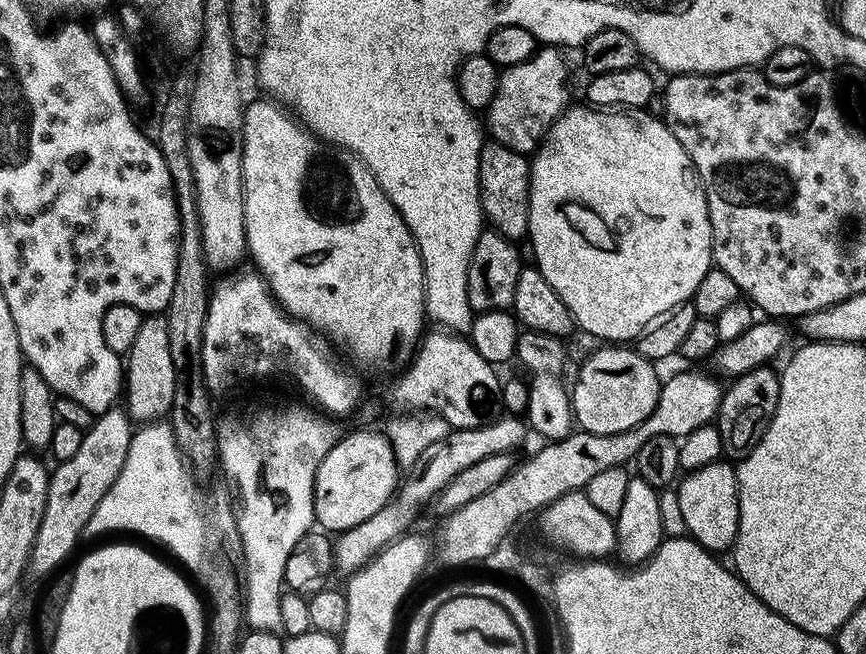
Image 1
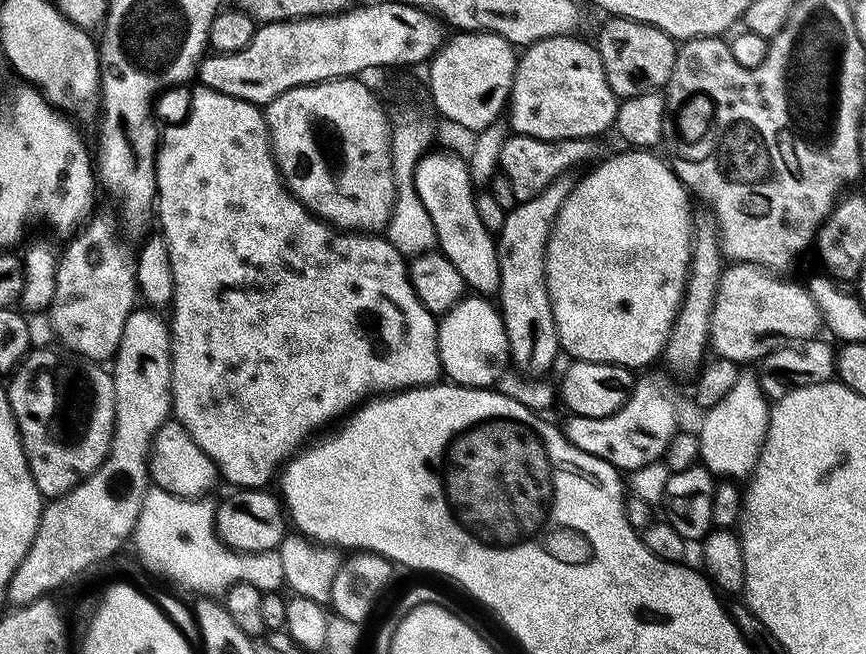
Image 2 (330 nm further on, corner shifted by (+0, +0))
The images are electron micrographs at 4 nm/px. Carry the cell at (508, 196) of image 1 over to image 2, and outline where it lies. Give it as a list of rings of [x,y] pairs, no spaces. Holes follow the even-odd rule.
[[[512,134],[502,146],[499,171],[510,180],[514,194],[519,201],[529,200],[542,194],[542,190],[546,190],[546,186],[553,184],[558,177],[571,173],[573,171],[571,168],[576,168],[579,164],[586,163],[587,160],[595,161],[597,159],[596,143],[597,141],[592,138],[587,140],[539,140]]]

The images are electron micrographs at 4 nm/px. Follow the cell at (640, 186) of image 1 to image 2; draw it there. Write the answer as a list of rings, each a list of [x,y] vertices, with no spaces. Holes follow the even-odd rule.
[[[624,150],[609,160],[601,159],[589,176],[577,179],[572,185],[572,192],[566,198],[552,227],[552,237],[548,239],[548,293],[552,303],[554,322],[558,330],[560,347],[572,355],[573,361],[585,360],[595,364],[617,364],[629,370],[647,369],[652,359],[663,353],[668,336],[676,321],[676,312],[684,301],[684,287],[688,284],[688,270],[692,266],[692,238],[694,235],[694,211],[688,205],[689,189],[685,188],[667,163],[664,164],[651,151]]]

